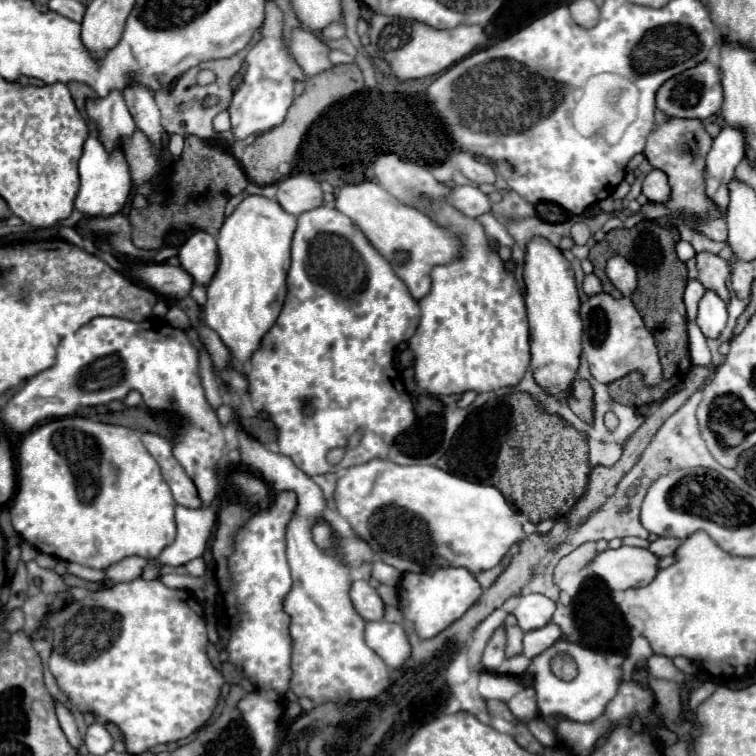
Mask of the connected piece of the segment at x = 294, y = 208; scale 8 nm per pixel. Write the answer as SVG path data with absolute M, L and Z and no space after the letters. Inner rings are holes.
M298 174L298 176L288 176L286 180L278 182L276 200L286 212L298 216L306 210L322 206L324 192L320 188L320 182Z

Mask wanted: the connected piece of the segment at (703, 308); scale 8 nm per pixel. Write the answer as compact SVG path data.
M706 290L706 294L698 304L698 318L696 318L704 336L716 338L726 328L726 320L728 320L726 302L714 290Z

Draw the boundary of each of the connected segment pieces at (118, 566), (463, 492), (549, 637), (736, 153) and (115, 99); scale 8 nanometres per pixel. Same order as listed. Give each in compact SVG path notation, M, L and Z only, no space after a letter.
M130 556L130 558L124 558L124 560L116 562L116 564L112 564L110 568L106 568L104 574L112 582L130 582L130 580L134 580L134 578L140 576L144 564L148 564L146 558Z
M370 460L366 464L352 466L338 480L334 502L338 514L350 522L356 536L370 544L378 560L394 566L402 574L432 574L438 568L450 566L462 566L472 574L480 574L494 568L508 554L508 550L524 538L520 514L494 486L468 482L440 470L438 466L400 466L388 460Z
M548 622L538 630L530 630L524 634L524 656L534 658L540 652L548 650L560 638L562 638L562 630L554 622Z
M724 124L714 138L706 160L706 192L724 214L728 206L728 182L734 178L734 168L746 152L746 134L740 128Z
M120 92L108 94L96 102L88 102L86 110L90 122L100 130L100 140L108 150L120 146L122 136L130 136L136 130L134 118L130 116Z

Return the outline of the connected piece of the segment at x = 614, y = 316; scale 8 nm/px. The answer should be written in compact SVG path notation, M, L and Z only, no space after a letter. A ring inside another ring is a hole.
M600 292L582 304L580 314L584 322L584 354L590 364L590 372L598 382L610 384L632 370L640 370L648 384L658 384L662 380L662 368L654 338L646 330L642 316L638 314L636 306L628 296L616 300L610 294Z

